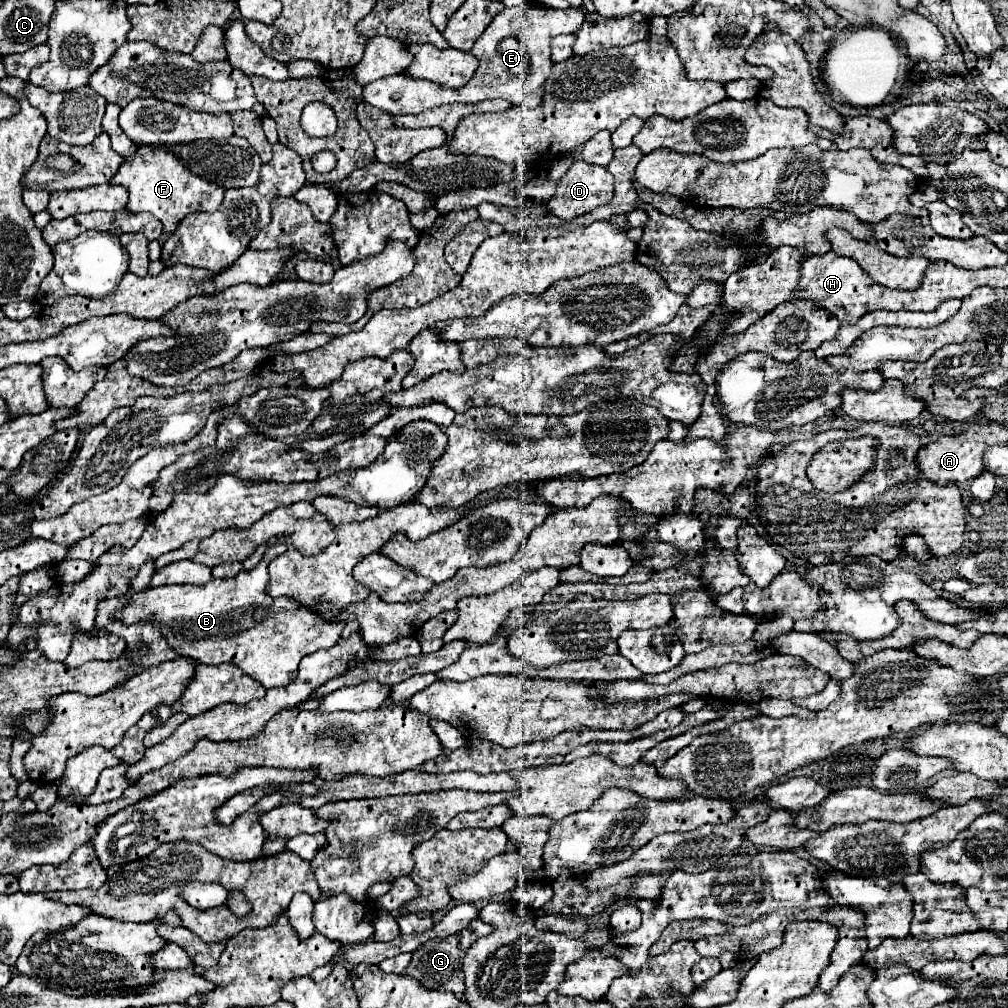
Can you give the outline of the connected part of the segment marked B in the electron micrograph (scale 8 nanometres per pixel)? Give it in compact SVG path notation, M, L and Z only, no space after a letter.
M275 546L273 550L269 548L265 558L249 572L241 572L237 578L231 580L211 580L205 586L191 586L191 584L183 584L183 586L159 586L159 588L151 588L151 590L143 590L137 592L133 598L129 598L129 602L125 604L125 608L117 610L113 614L115 620L131 626L137 622L159 622L161 626L161 634L165 636L167 644L181 656L189 656L193 660L199 660L201 664L223 664L223 662L231 662L235 666L239 666L245 674L249 674L251 678L259 680L265 688L273 688L273 686L287 686L289 682L295 680L297 674L297 666L301 662L303 656L309 656L321 648L331 648L341 634L343 624L335 624L333 622L325 622L319 614L307 610L305 606L301 606L299 602L291 600L291 598L271 598L265 594L265 586L269 580L267 574L267 566L269 560L275 558Z

